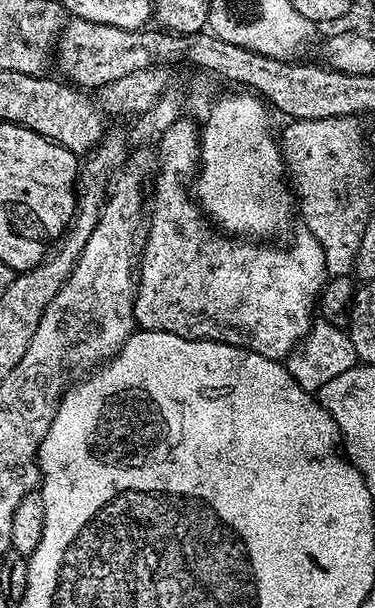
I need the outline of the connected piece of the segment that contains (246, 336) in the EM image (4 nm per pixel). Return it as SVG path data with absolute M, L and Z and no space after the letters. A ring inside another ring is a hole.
M189 118L177 120L161 139L157 197L154 200L152 197L147 212L149 237L146 240L144 237L139 252L139 279L133 300L137 328L147 332L179 334L188 340L214 340L263 354L263 358L284 361L314 324L315 309L329 276L323 246L319 246L312 234L304 230L298 231L290 248L260 248L257 245L260 243L230 238L218 231L190 192L191 181L199 168L201 139L199 128Z

